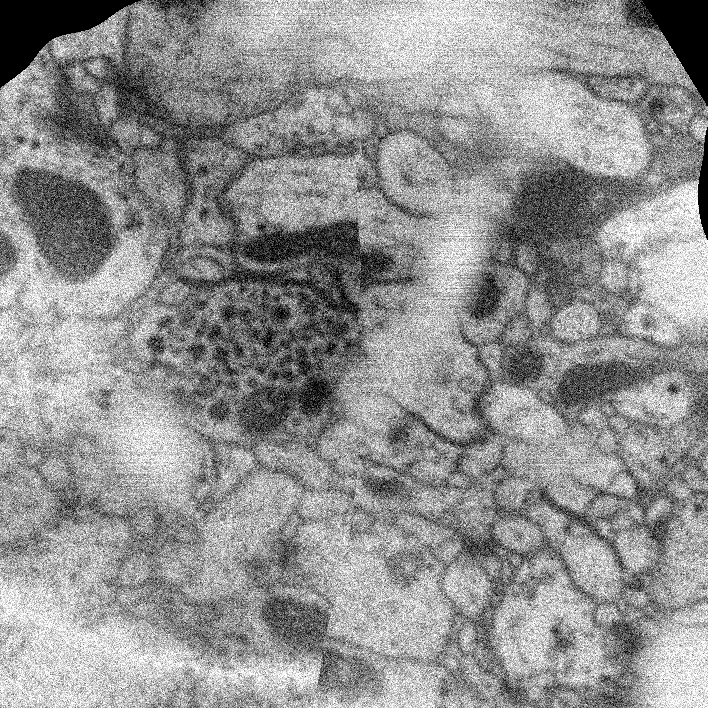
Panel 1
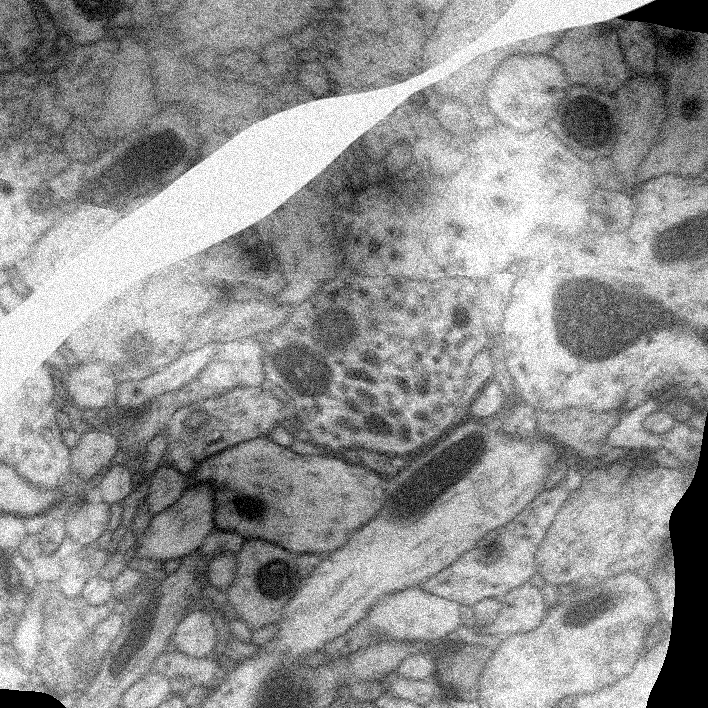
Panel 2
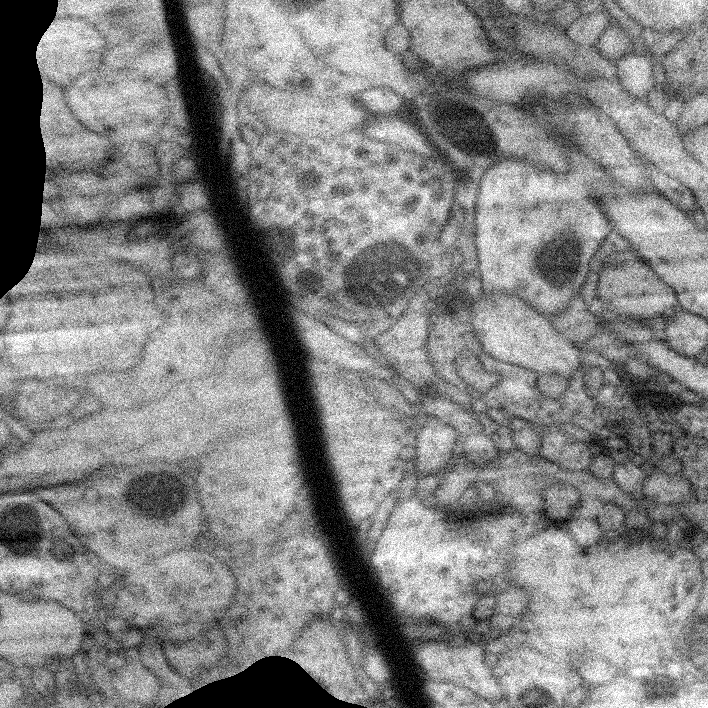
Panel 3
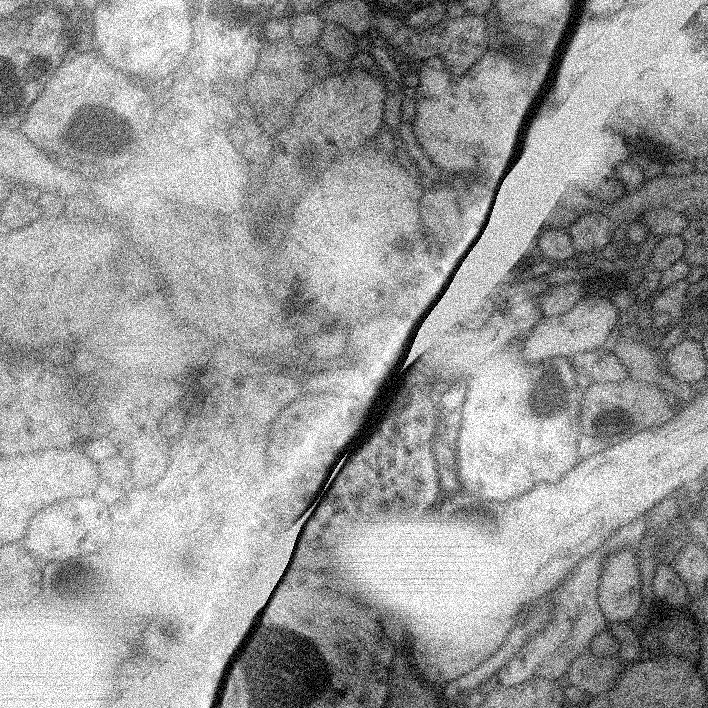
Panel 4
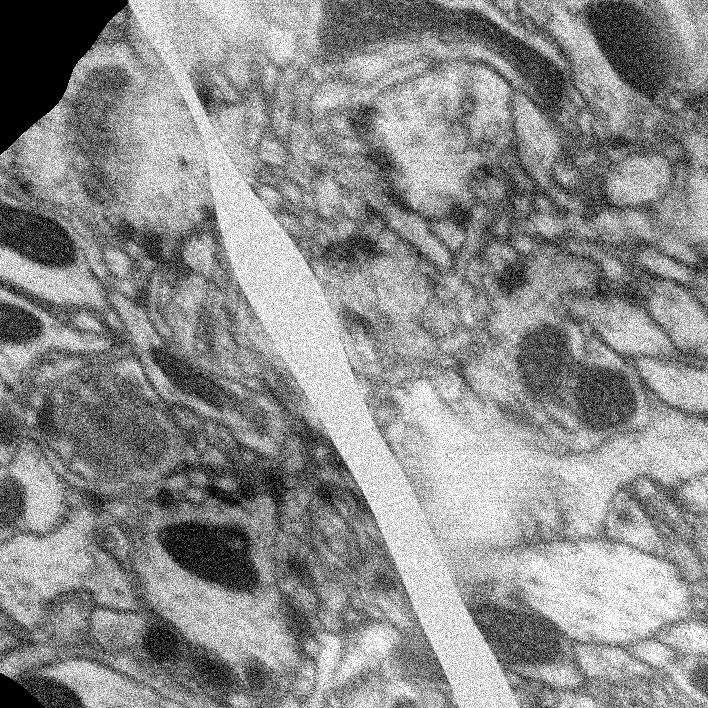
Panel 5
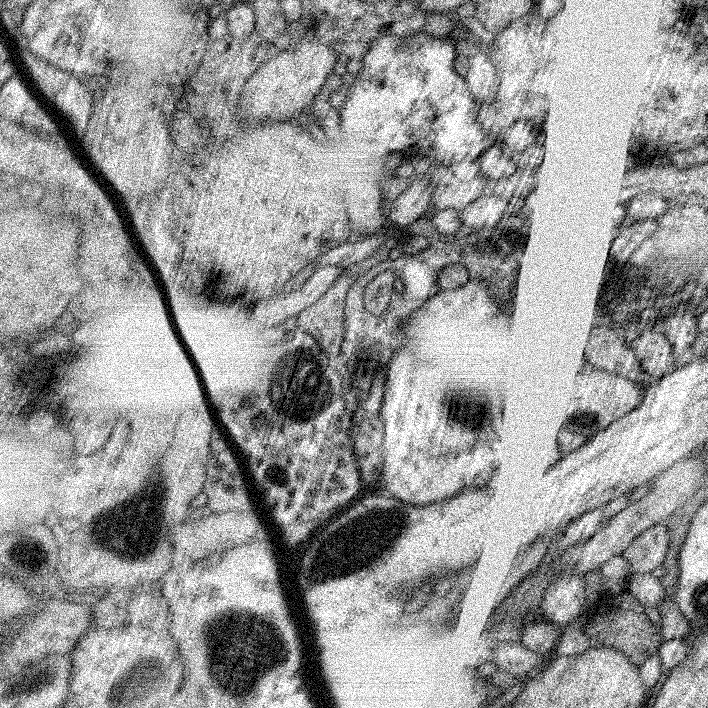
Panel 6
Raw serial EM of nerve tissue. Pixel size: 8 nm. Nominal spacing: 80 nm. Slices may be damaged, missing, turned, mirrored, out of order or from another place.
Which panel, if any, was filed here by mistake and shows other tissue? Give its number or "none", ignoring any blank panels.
5

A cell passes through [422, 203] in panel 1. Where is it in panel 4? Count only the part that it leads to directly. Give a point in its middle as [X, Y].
[620, 590]

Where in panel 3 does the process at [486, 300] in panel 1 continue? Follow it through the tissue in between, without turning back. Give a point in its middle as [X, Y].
[629, 285]

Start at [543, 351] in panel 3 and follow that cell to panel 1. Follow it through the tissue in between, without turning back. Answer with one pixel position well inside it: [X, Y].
[521, 411]

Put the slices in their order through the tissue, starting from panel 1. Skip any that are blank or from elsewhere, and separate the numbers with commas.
1, 2, 4, 6, 3

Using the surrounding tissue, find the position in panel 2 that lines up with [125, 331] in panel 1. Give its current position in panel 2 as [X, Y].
[489, 295]

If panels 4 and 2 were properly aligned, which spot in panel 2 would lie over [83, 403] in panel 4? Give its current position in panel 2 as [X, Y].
[386, 53]

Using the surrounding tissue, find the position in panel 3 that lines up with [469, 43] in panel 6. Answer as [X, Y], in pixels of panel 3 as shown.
[496, 630]

